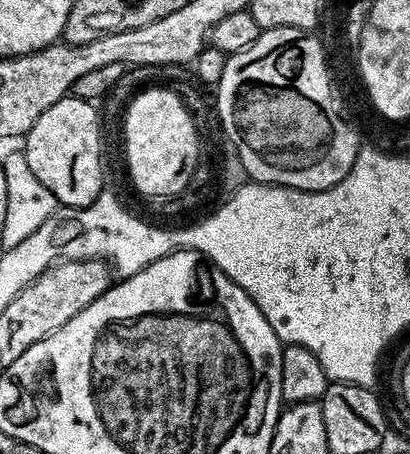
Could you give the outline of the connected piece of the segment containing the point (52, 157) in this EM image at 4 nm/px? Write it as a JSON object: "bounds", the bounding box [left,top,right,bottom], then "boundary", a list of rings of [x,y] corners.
{"bounds":[25,96,104,207],"boundary":[[[68,96],[50,106],[25,135],[29,168],[64,207],[87,206],[104,189],[103,162],[99,159],[99,126],[101,114],[92,103]]]}

